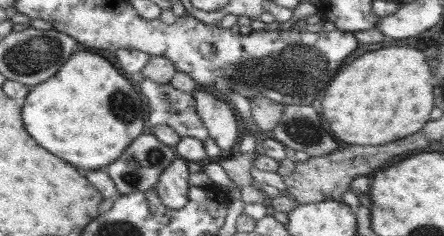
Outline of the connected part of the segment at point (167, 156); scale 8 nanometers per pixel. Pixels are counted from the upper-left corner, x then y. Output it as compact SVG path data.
M147 130L138 138L135 138L135 141L121 154L121 158L117 162L109 164L103 171L109 174L109 179L115 183L115 187L117 187L120 195L126 195L137 191L153 189L165 168L170 166L176 158L175 148L162 144Z

